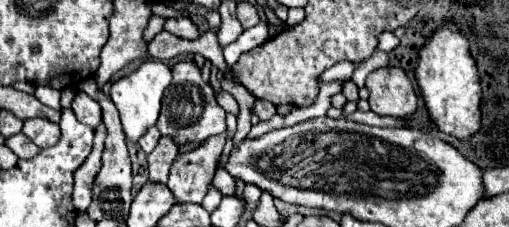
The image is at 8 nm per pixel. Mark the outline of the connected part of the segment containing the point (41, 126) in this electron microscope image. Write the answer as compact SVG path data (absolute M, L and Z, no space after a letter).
M32 118L24 122L22 132L40 148L50 148L60 140L60 126L52 120L44 120L44 118Z

